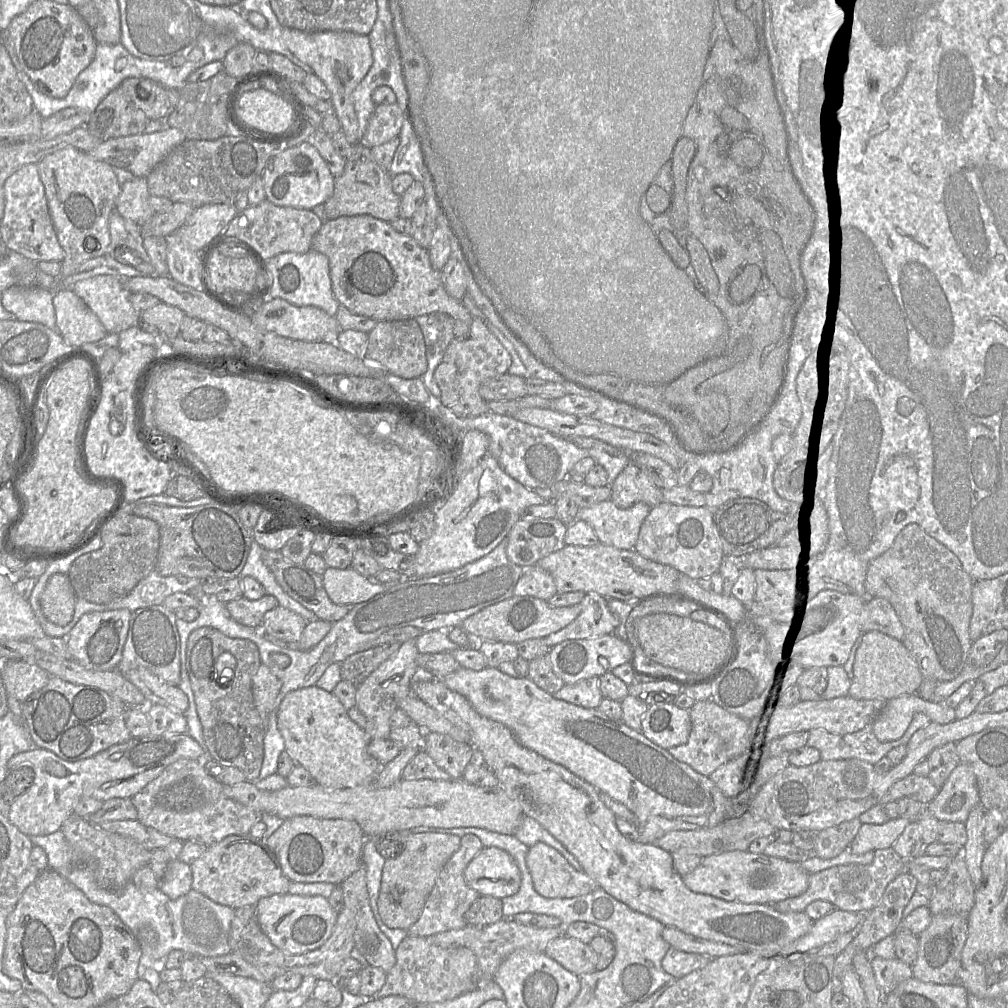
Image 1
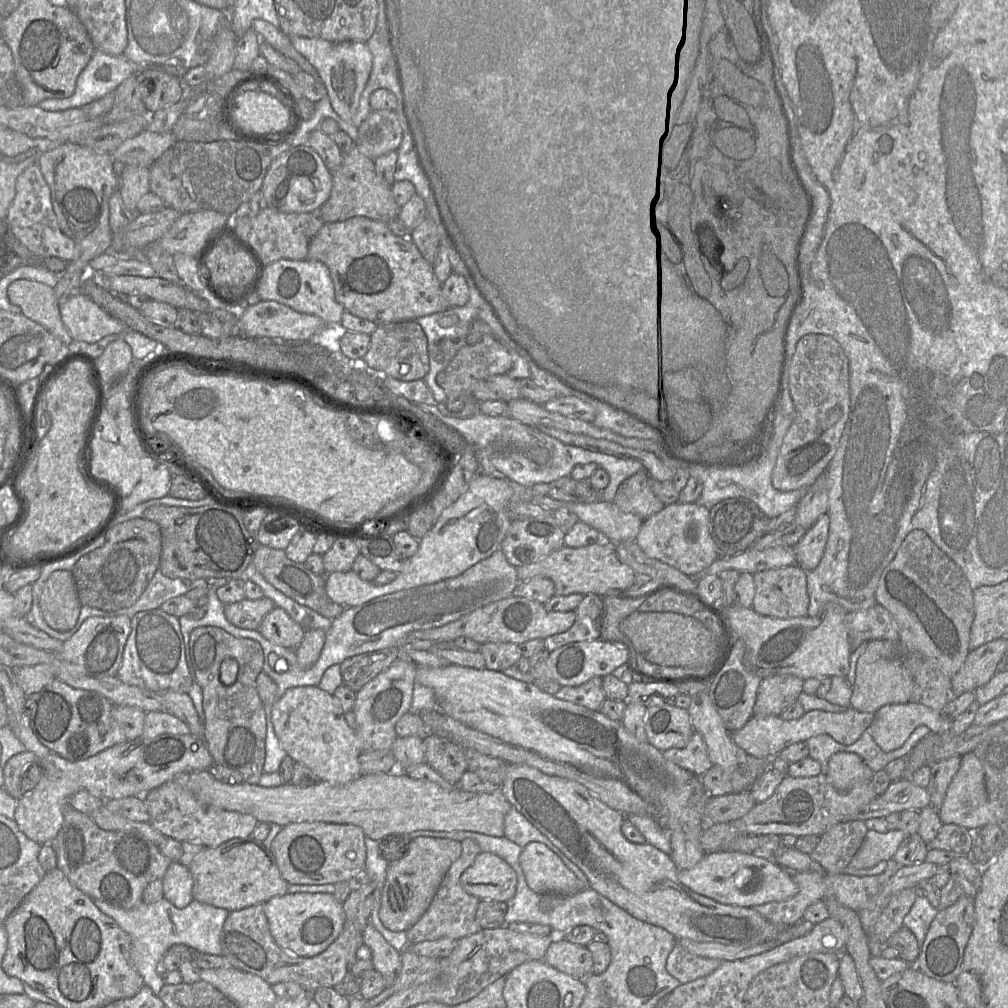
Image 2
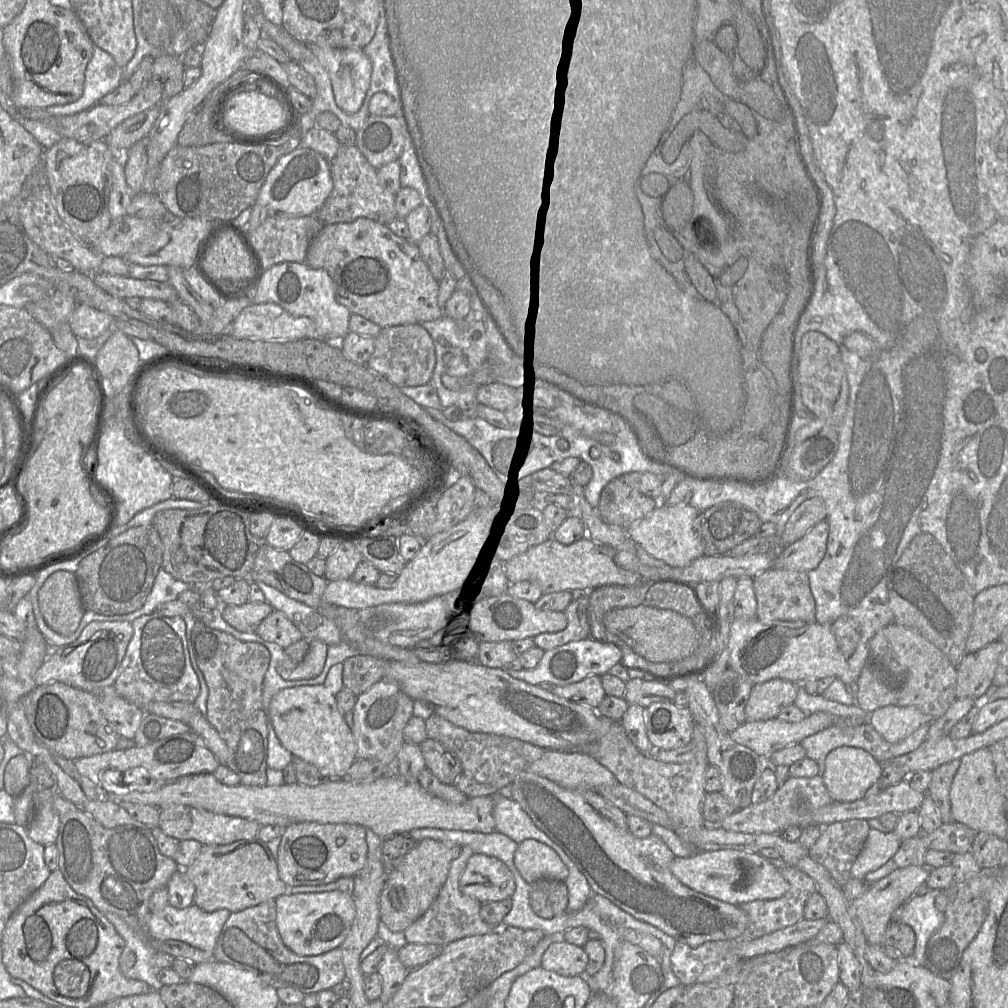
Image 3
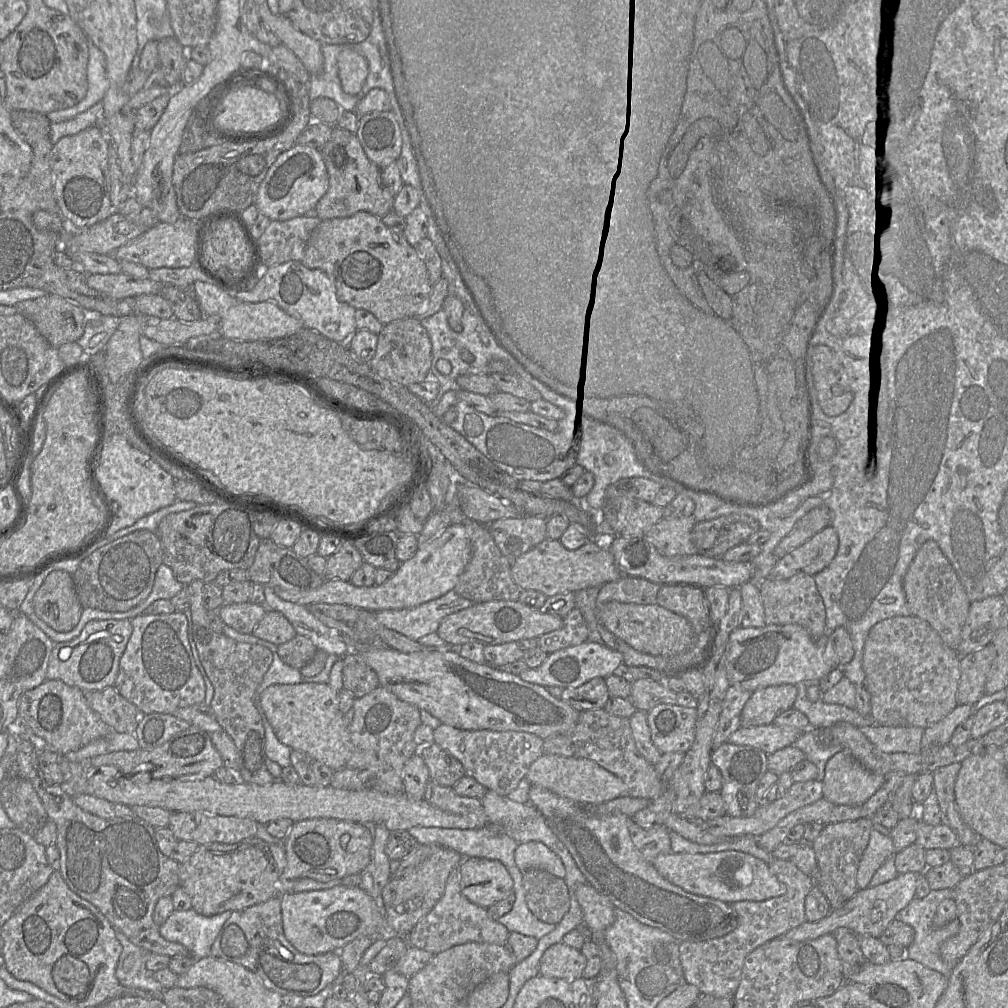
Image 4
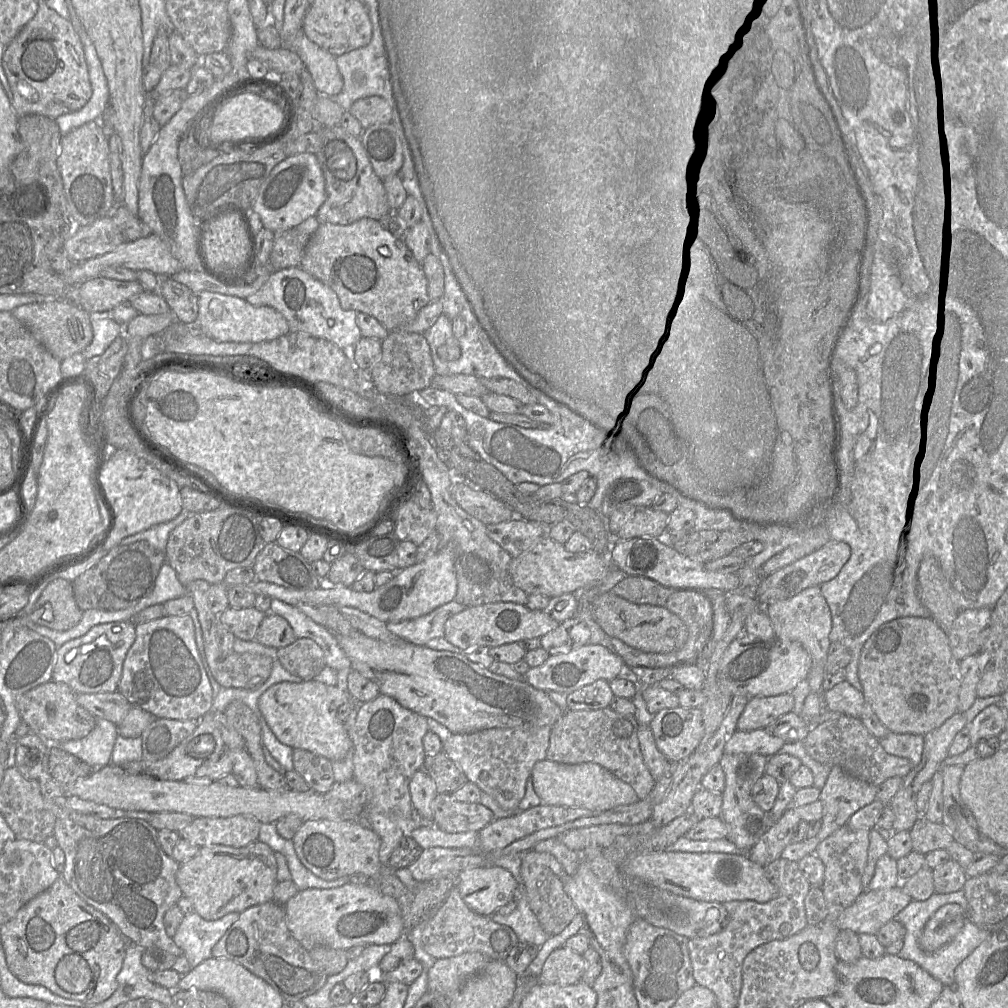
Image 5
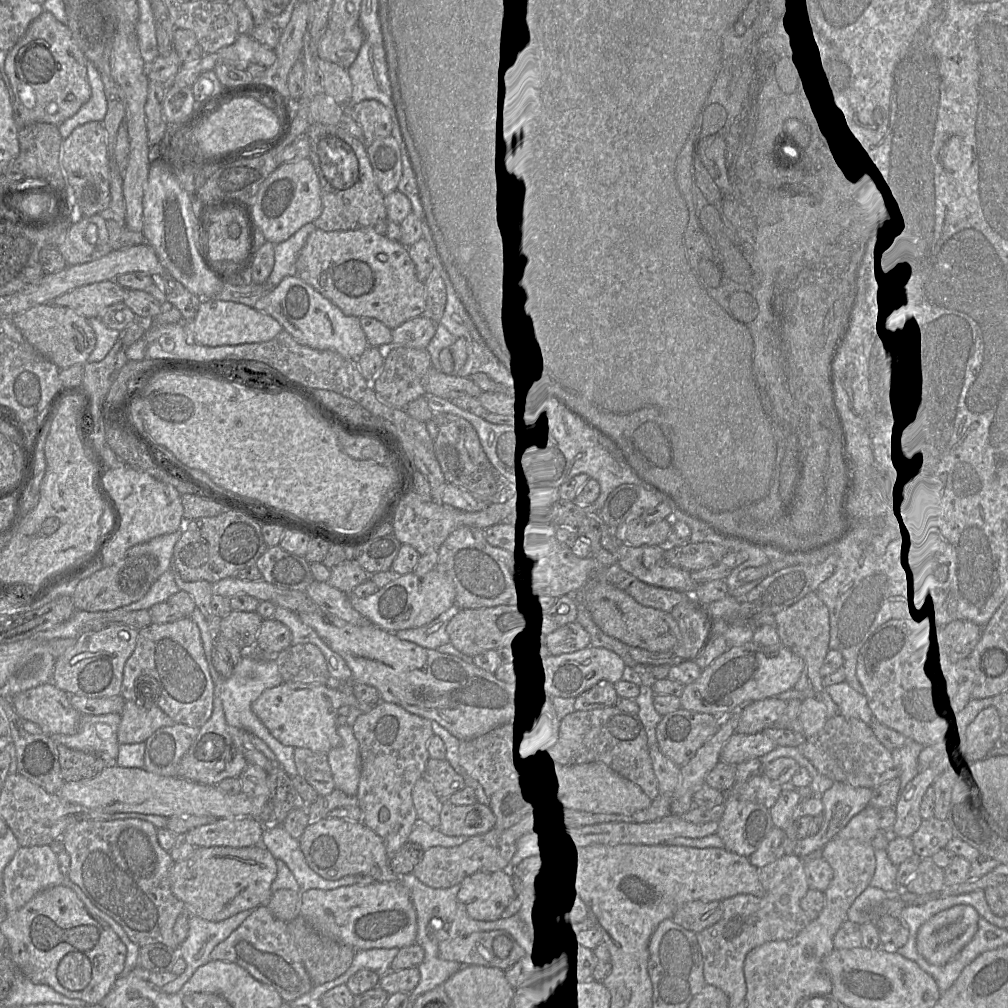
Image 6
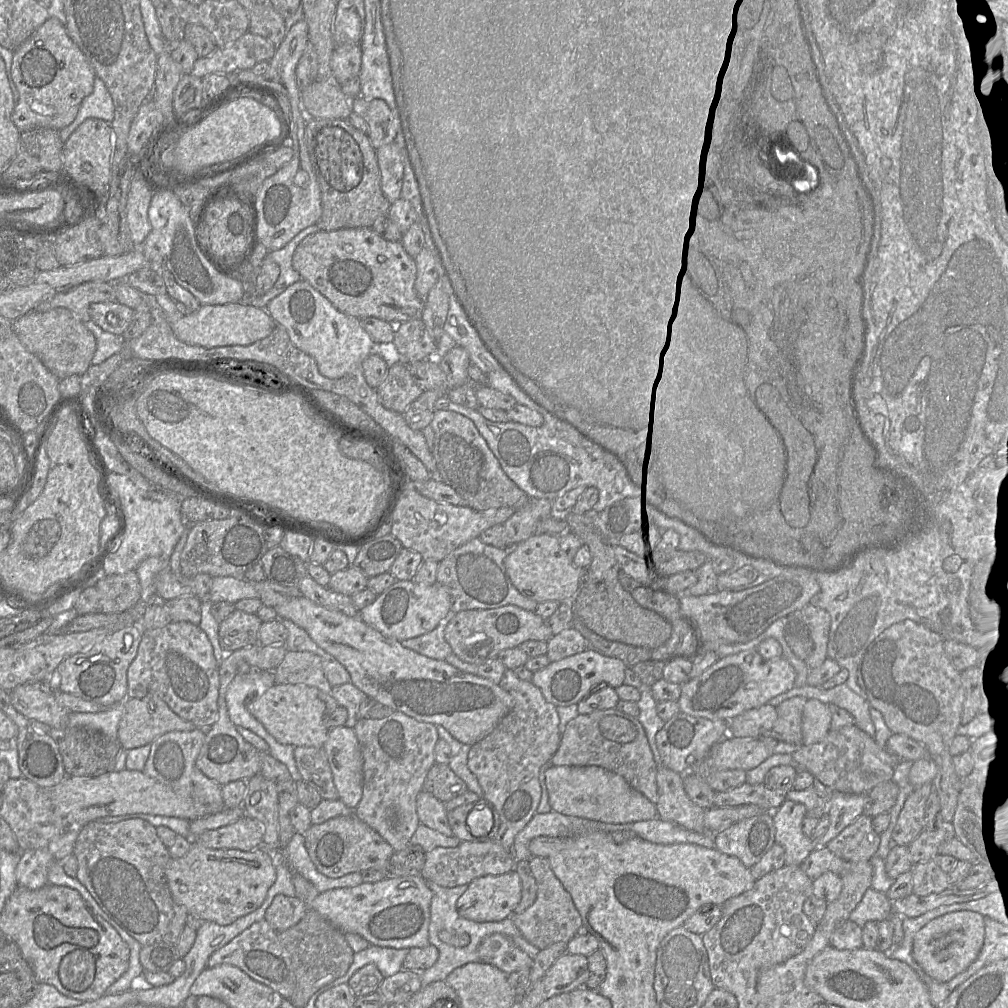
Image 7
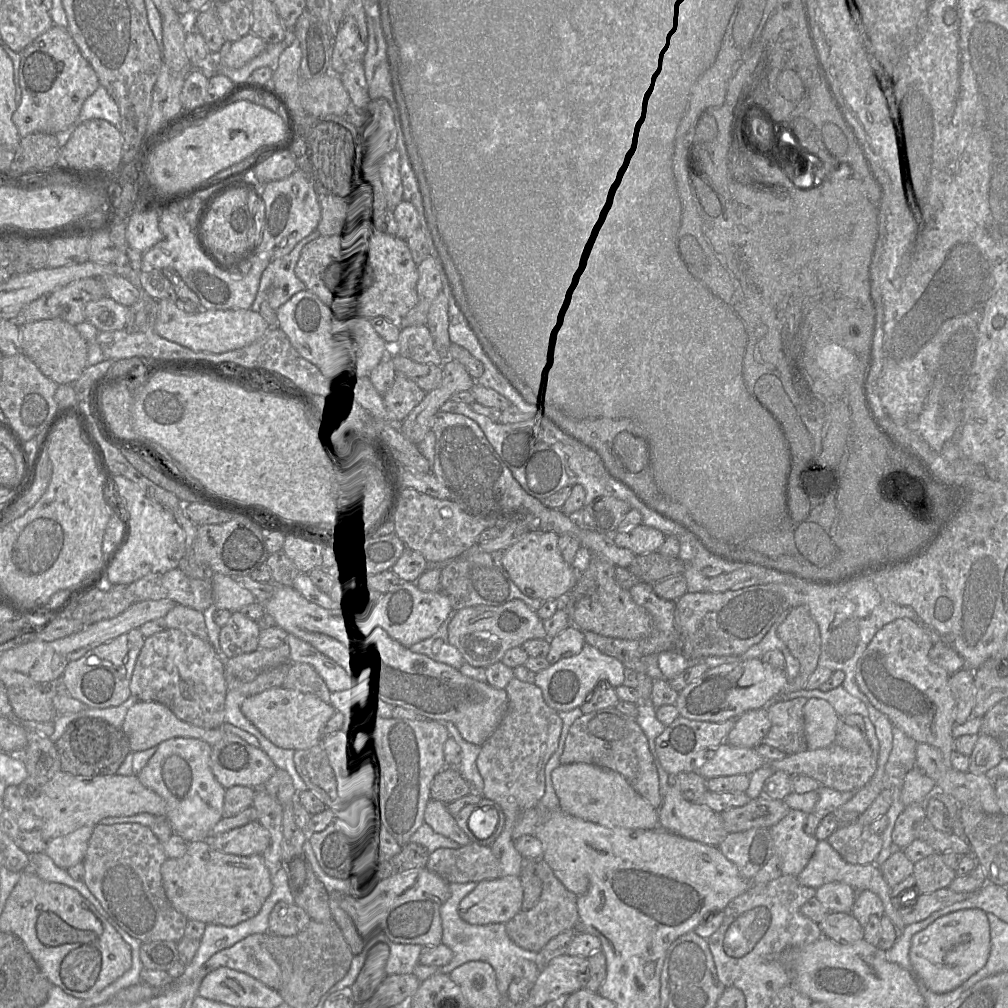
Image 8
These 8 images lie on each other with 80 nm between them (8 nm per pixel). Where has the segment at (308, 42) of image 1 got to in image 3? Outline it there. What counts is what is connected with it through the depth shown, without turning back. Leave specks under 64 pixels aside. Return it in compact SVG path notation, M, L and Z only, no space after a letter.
M306 45L327 70L338 107L348 114L356 113L370 85L372 73L370 58L359 47Z

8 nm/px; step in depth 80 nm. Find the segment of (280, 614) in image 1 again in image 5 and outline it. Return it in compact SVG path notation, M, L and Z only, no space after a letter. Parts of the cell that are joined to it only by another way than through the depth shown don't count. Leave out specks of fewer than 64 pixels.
M266 613L257 630L255 641L280 649L295 642L296 636L286 619L279 615Z

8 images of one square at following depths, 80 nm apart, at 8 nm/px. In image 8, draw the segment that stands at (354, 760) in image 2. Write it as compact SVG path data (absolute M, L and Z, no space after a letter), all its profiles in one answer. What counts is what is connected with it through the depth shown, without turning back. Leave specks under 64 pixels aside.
M274 687L246 697L241 711L273 744L296 751L321 744L323 728L336 710L312 694Z

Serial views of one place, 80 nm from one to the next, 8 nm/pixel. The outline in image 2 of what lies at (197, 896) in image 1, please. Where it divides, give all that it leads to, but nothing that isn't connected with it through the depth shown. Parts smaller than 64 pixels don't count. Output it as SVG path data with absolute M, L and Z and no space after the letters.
M162 898L155 903L141 902L133 909L124 910L107 904L101 900L93 899L94 904L104 914L112 918L131 938L130 964L143 978L144 984L157 995L163 986L160 977L161 961L168 949L177 944L187 945L199 952L211 955L221 955L220 935L229 911L223 908L202 903L193 899L185 908L177 908L167 899Z

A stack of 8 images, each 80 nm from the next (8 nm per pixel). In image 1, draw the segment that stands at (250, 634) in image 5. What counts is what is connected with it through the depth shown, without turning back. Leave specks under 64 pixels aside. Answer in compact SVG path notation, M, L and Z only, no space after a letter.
M269 594L258 600L249 600L242 596L225 603L226 609L237 623L252 628L260 628L265 613L278 605L278 600Z

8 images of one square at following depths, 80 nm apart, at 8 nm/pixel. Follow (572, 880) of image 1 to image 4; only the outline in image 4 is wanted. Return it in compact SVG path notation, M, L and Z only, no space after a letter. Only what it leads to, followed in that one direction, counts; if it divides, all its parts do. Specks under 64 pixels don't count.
M525 842L518 845L514 853L515 863L522 873L529 869L538 869L562 878L566 870L561 858L540 842Z

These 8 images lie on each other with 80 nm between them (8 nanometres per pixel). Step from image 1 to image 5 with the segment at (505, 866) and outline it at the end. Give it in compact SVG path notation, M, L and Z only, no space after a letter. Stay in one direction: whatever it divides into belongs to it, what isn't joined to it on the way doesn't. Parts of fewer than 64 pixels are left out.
M496 864L469 868L457 877L457 887L464 902L484 916L492 916L506 905L518 886L513 875Z

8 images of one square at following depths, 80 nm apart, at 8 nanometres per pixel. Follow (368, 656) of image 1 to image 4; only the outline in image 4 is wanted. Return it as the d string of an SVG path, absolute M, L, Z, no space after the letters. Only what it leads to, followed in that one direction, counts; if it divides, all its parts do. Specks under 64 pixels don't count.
M347 653L343 658L342 681L344 690L361 698L376 689L379 679L360 654Z

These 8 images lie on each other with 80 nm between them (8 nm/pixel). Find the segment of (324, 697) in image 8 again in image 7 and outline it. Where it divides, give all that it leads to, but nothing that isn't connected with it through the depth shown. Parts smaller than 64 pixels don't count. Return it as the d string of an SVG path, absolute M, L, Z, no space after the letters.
M288 651L274 670L275 684L304 684L331 694L321 658L307 651Z

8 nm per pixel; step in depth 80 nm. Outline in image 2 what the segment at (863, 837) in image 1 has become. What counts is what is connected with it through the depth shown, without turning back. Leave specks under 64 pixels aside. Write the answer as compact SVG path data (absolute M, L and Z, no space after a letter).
M899 828L891 829L886 833L869 829L850 866L855 869L868 869L881 861L893 859L905 837L905 832Z

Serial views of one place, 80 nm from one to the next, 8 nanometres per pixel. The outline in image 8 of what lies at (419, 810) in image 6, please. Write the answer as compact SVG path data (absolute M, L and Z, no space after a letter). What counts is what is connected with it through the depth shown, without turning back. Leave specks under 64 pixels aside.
M430 799L424 811L423 824L429 826L435 833L456 842L460 846L472 843L457 826L454 817L449 814L446 806L447 804L443 804L438 800Z

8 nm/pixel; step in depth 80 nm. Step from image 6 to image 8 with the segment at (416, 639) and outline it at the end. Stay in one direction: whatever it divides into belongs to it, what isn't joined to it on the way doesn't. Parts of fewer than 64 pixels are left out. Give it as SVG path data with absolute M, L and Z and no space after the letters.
M451 612L436 634L416 643L408 648L415 654L425 655L431 660L448 665L458 670L463 665L463 660L458 651L448 642L448 627L455 612Z

